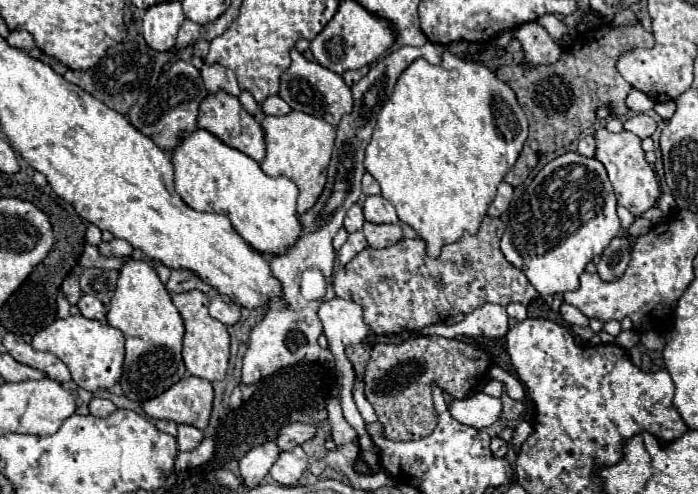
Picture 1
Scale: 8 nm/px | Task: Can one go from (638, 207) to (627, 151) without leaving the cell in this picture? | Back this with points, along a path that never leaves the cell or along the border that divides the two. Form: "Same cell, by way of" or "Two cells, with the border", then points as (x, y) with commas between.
Same cell, by way of (620, 165)

